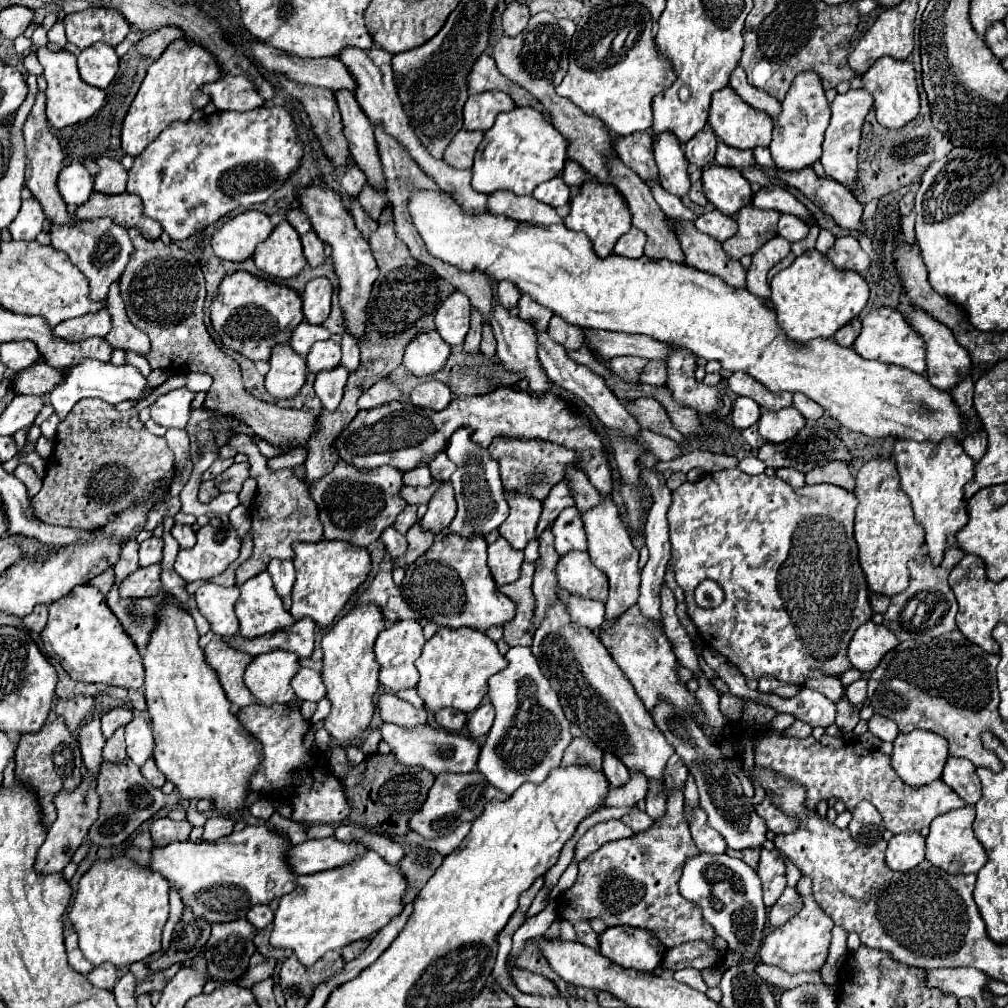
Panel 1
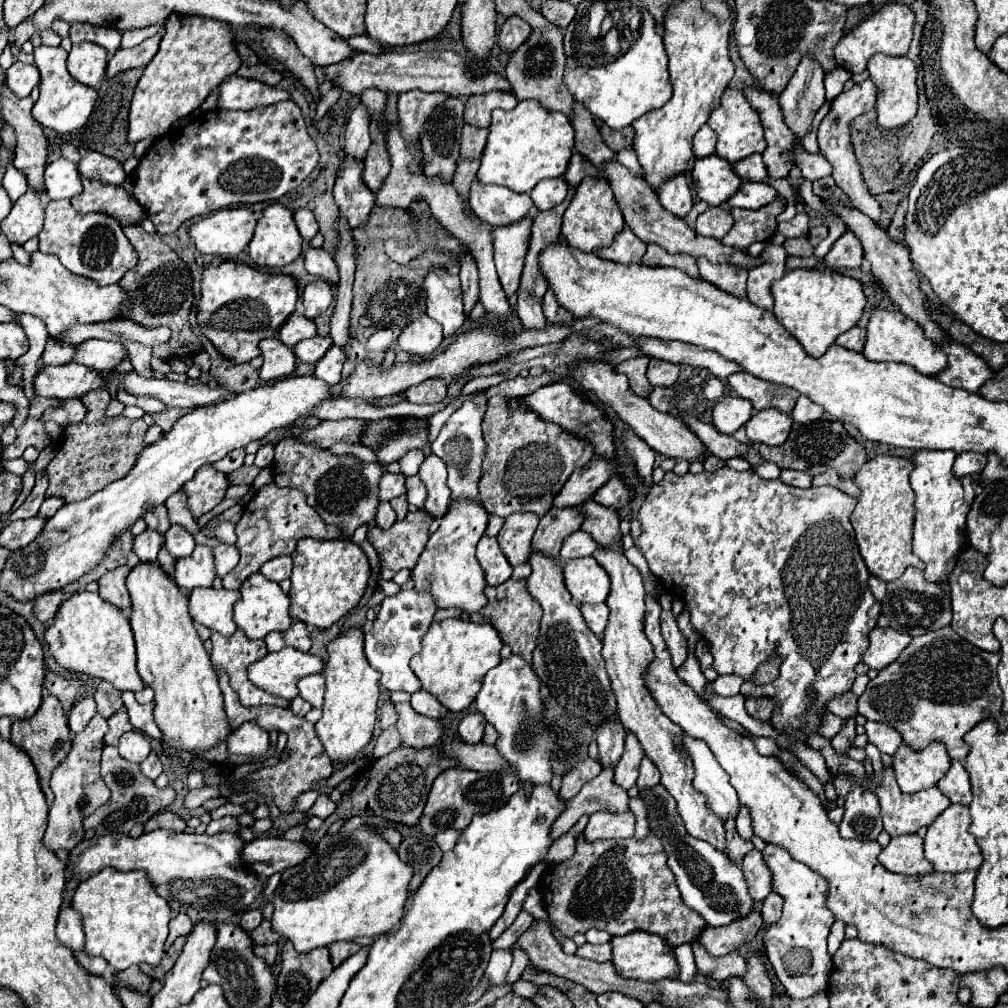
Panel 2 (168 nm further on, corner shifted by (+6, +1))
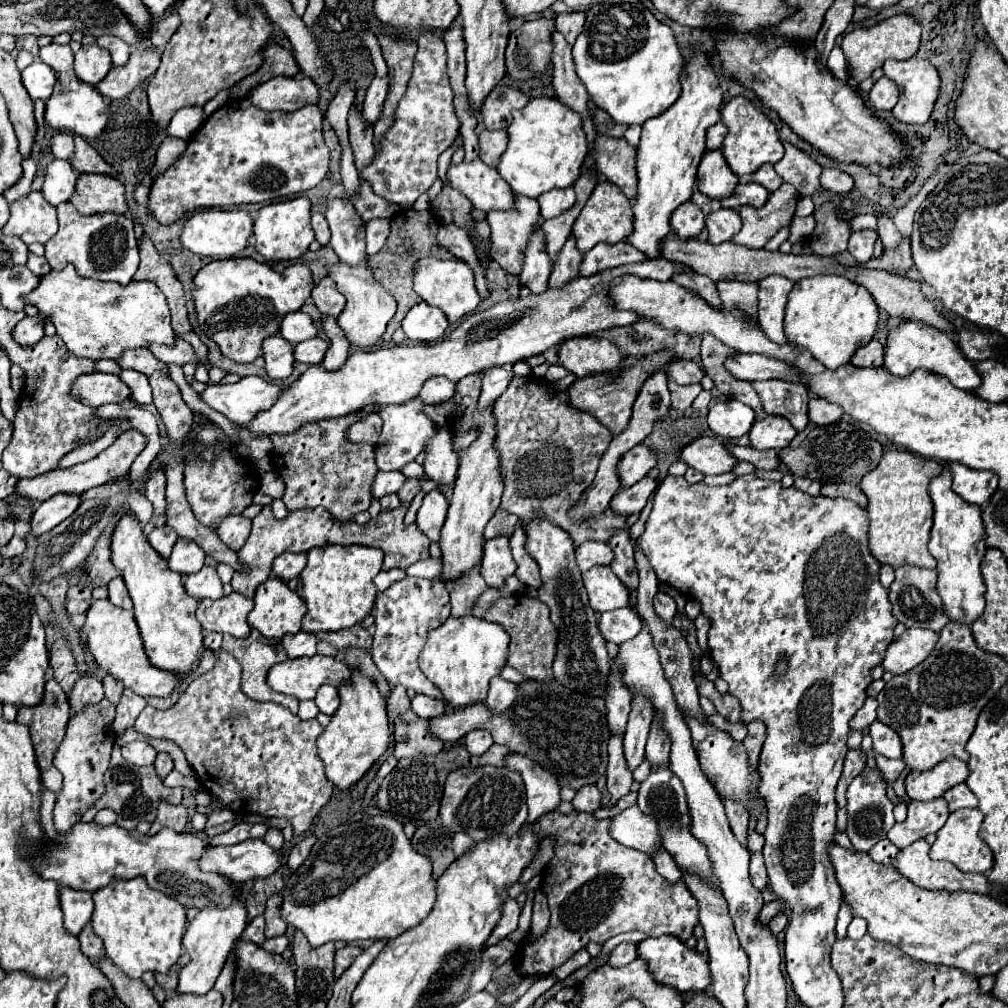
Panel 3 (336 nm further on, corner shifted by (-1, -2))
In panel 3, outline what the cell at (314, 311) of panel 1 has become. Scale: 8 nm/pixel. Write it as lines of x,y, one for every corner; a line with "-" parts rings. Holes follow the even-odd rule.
328,276
322,278
322,282
318,286
314,286
312,298
314,298
314,304
320,310
320,314
334,316
334,318
338,318
338,314
342,312
342,308
346,304
346,298
336,290
336,284

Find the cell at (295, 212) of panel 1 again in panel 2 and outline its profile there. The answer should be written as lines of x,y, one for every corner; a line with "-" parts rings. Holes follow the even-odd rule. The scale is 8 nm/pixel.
309,209
295,211
295,223
297,223
297,229
305,241
311,241
319,233
319,227
315,227
313,211
309,211

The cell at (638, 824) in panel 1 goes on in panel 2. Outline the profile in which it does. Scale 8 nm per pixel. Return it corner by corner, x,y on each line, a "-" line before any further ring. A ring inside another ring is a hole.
603,767
601,775
589,781
577,797
573,797
565,809
559,813
555,823
551,825
551,841
565,835
581,815
593,815
597,811
627,811
629,795
625,789
615,785
613,767

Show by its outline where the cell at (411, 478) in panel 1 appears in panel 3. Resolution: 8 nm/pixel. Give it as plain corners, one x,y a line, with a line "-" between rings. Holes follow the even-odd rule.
432,490
424,496
416,524
432,542
440,540
440,528
444,524
446,512
448,512
448,502
440,490

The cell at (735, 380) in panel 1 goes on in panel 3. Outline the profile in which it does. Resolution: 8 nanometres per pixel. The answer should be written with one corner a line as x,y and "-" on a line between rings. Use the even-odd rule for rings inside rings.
786,380
752,382
752,388
760,396
766,414
778,414
788,418
796,430
804,430
808,424
808,390
802,384

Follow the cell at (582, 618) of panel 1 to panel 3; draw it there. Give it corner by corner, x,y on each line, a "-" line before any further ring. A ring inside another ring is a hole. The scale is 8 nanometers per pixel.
630,606
604,612
600,616
598,630
600,630
604,640
614,642
614,644
622,644
638,634
638,630
640,630
638,612
632,610

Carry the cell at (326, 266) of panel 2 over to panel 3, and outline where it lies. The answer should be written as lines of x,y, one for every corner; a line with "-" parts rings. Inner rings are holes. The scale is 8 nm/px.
366,260
356,268
352,268
348,264
340,264
340,262
332,264
332,266
328,266
328,276
336,282
338,292
342,292
346,296
346,306
344,306
342,314
338,316
338,324
346,332
346,336
352,344
352,350
362,350
362,348
374,346
380,340
380,336
384,334
386,324
390,322
390,318
396,312
396,300
374,278

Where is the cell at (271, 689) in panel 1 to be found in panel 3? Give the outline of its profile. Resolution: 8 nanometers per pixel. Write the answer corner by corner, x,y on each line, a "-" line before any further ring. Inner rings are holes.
314,654
310,658
302,656
294,660
284,660
282,664
274,664
268,670
266,682
276,692
290,694
296,700
308,700
314,698
316,690
322,684
340,686
348,680
350,674
352,672
344,662

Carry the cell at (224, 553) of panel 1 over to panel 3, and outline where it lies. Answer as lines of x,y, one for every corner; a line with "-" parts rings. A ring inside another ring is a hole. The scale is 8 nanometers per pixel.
204,566
200,572
188,574
186,582
184,582
186,592
196,598
196,600
204,600
204,598
222,598
222,582
216,574
216,568
212,566

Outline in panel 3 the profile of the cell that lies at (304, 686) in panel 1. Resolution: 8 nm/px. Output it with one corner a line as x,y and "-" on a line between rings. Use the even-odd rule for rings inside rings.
322,686
318,692
316,692
316,706
320,708
320,712
332,716
340,704
340,698
338,698
338,690
334,686

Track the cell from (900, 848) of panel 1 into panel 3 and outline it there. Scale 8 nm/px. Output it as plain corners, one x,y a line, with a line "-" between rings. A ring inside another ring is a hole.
916,840
896,856
896,870
926,890
974,890
980,894
994,894
986,874
960,872
950,862
934,862
928,858
930,844

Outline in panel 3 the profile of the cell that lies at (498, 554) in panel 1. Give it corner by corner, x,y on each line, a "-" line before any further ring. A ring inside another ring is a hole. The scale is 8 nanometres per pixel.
496,536
484,542
484,556
480,574
490,588
502,588
504,580
516,572
516,562
512,558
508,538

